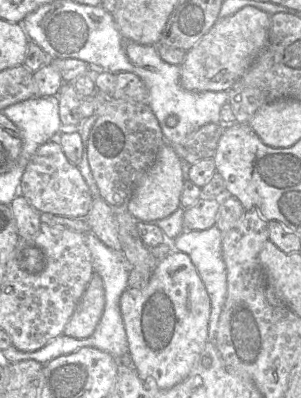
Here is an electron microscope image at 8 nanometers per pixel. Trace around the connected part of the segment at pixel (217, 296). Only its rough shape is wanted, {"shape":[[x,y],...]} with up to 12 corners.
{"shape":[[184,231],[173,249],[187,254],[211,301],[208,341],[215,342],[227,296],[222,232]]}

